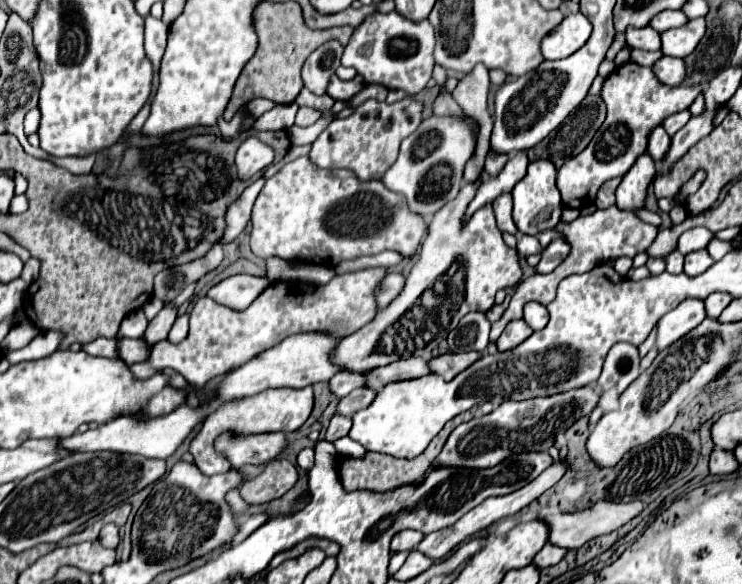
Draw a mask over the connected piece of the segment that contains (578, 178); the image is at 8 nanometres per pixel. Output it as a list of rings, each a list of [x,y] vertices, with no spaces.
[[[627,62],[605,80],[601,96],[607,104],[607,118],[603,126],[597,130],[587,150],[577,154],[577,158],[569,158],[557,170],[557,188],[561,192],[561,200],[569,208],[583,208],[595,202],[595,194],[599,186],[615,176],[623,176],[639,154],[647,150],[649,132],[659,126],[667,116],[687,110],[693,100],[701,94],[701,86],[665,86],[657,80],[651,68]]]

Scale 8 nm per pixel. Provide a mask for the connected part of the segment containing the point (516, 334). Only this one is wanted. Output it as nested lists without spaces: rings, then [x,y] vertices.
[[[513,320],[509,322],[509,326],[505,326],[503,334],[497,338],[497,350],[511,350],[517,344],[521,344],[525,338],[529,338],[533,334],[533,330],[525,324],[525,320]]]

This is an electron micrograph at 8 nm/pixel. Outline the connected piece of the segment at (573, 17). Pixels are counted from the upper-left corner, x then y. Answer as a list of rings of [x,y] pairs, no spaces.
[[[567,14],[561,24],[557,24],[543,40],[541,54],[547,60],[567,58],[575,50],[579,50],[591,36],[591,22],[581,14]]]

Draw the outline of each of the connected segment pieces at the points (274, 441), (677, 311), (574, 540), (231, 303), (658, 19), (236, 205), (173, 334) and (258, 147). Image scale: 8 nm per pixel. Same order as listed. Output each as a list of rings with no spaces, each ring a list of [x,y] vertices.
[[[231,430],[219,434],[215,438],[215,450],[229,458],[233,468],[241,468],[245,464],[265,464],[287,446],[285,436],[281,432],[275,434],[233,434]]]
[[[691,298],[691,300],[681,302],[679,306],[675,306],[673,310],[669,310],[667,314],[663,314],[657,320],[655,348],[665,350],[669,344],[673,344],[681,336],[685,336],[689,330],[693,330],[705,316],[707,314],[703,308],[703,300]]]
[[[601,500],[601,502],[593,504],[591,508],[585,508],[585,510],[579,510],[579,512],[559,512],[559,514],[543,514],[543,512],[539,512],[539,518],[549,524],[549,542],[555,544],[555,546],[563,546],[563,548],[571,550],[571,548],[581,548],[591,538],[613,532],[615,528],[623,526],[625,522],[629,522],[631,518],[641,514],[641,510],[643,510],[641,502],[609,502],[609,500]]]
[[[237,274],[237,276],[229,276],[229,278],[221,280],[219,284],[215,284],[207,292],[207,296],[227,308],[245,310],[269,284],[271,282],[267,278]]]
[[[663,10],[661,14],[655,14],[649,22],[651,28],[655,28],[657,32],[665,32],[669,28],[679,28],[687,22],[687,16],[681,10]]]
[[[259,178],[255,180],[251,186],[247,186],[241,194],[241,198],[237,198],[237,202],[233,202],[233,206],[229,206],[227,214],[225,214],[225,234],[221,236],[221,244],[227,244],[227,242],[233,242],[243,230],[245,226],[249,224],[251,220],[251,210],[253,210],[253,202],[257,198],[257,194],[261,192],[265,180]]]
[[[185,312],[175,320],[175,324],[169,332],[168,340],[174,344],[181,342],[187,336],[187,326],[189,326],[189,314]]]
[[[249,136],[237,150],[235,164],[237,164],[237,174],[241,180],[251,178],[255,172],[267,168],[273,162],[273,148],[257,140],[255,136]]]

